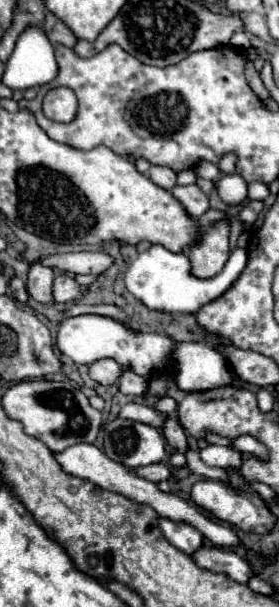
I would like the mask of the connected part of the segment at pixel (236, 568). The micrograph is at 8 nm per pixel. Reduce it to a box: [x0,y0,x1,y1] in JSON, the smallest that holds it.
[191,545,251,583]

